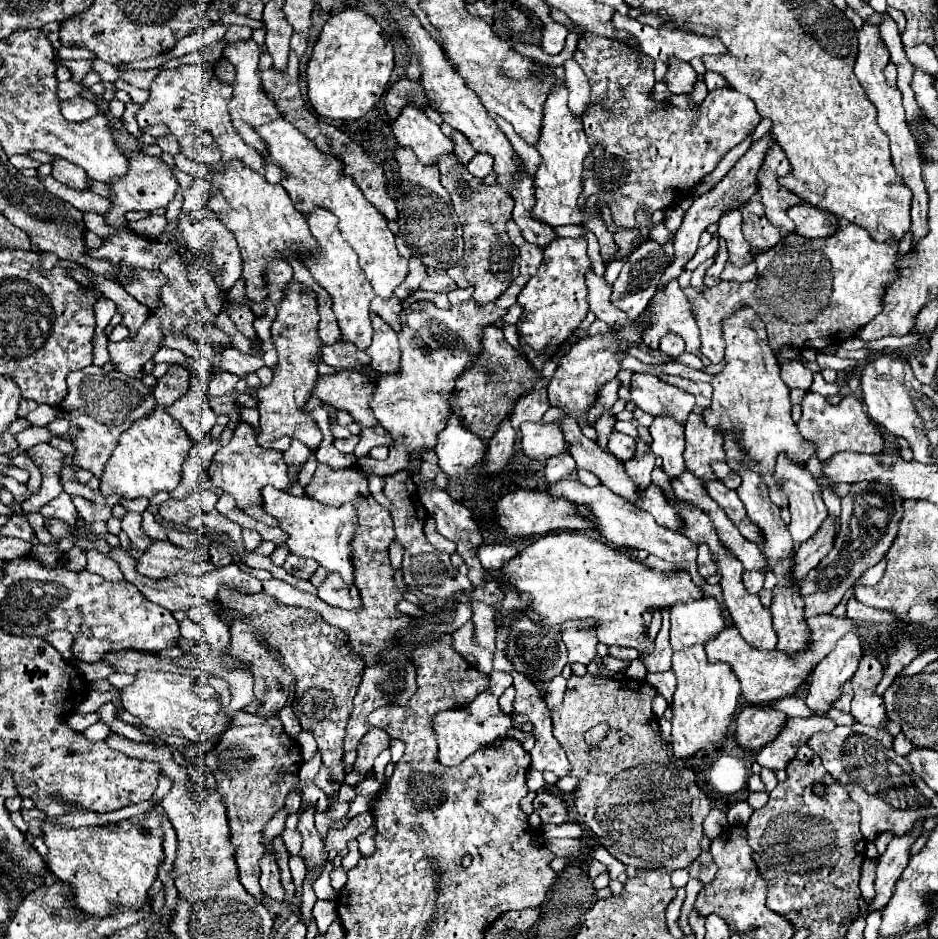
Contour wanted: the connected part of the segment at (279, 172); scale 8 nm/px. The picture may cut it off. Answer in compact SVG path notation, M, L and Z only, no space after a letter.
M264 158L264 168L266 168L264 178L268 182L272 182L272 184L280 184L284 180L284 176L286 176L286 172L280 166L276 166L276 162L272 162L270 158Z

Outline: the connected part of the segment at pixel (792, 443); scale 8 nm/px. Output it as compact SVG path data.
M740 308L732 318L726 318L724 340L728 364L712 382L712 406L704 410L704 422L718 428L722 434L740 434L738 446L742 450L742 464L752 466L752 470L760 474L770 490L770 500L784 508L788 506L788 496L774 478L776 458L786 454L794 464L806 464L816 454L816 446L798 432L798 426L790 416L790 388L780 378L778 360L768 346L766 326L758 314L752 308Z

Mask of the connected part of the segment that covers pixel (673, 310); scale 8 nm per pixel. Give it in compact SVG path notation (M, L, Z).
M670 282L668 288L654 298L654 304L650 306L650 310L652 310L654 322L644 332L644 338L642 338L646 348L656 350L664 334L676 332L685 341L686 352L699 357L704 366L711 364L710 360L700 353L700 330L694 320L694 314L690 312L692 304L680 290L678 282Z

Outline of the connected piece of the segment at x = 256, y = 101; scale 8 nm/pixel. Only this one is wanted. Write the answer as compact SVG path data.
M246 40L246 42L236 42L232 46L224 48L224 58L228 58L234 66L236 66L236 82L234 82L234 98L230 104L230 116L232 122L238 130L238 134L242 136L242 140L252 146L254 150L258 150L264 156L266 150L266 142L260 138L260 134L256 134L256 126L262 126L266 122L272 122L276 118L280 118L278 108L274 106L272 100L266 98L264 92L260 92L260 76L258 76L258 56L260 56L260 48L254 40Z

